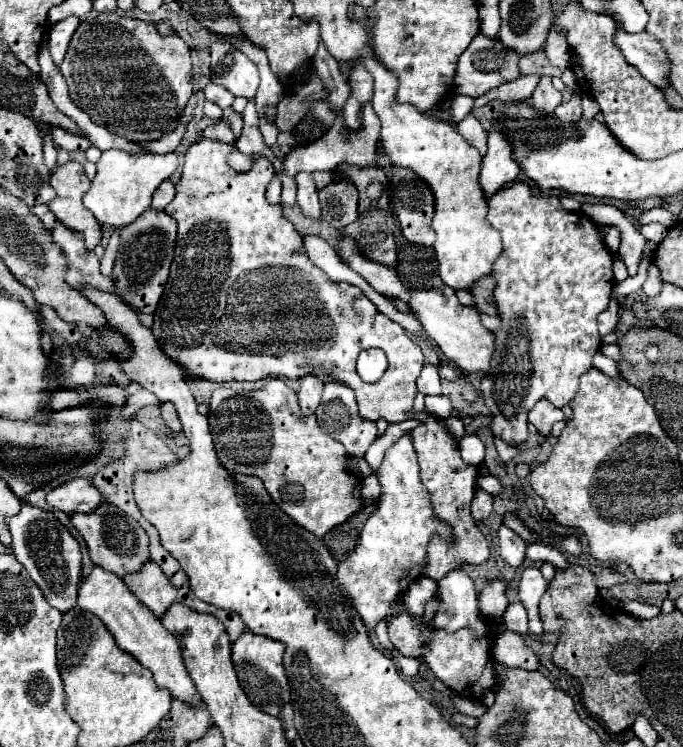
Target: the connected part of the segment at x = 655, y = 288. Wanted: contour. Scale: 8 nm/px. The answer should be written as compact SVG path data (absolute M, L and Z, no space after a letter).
M651 264L651 268L649 268L649 278L647 278L645 284L643 284L643 294L649 296L649 298L655 298L655 296L661 292L661 286L663 286L663 280L661 280L655 264Z

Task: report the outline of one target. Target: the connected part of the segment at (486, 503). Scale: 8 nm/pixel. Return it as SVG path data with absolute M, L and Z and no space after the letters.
M477 490L475 492L475 498L473 498L473 504L471 504L471 514L475 520L483 520L491 514L491 508L493 508L493 496L487 494L485 490Z

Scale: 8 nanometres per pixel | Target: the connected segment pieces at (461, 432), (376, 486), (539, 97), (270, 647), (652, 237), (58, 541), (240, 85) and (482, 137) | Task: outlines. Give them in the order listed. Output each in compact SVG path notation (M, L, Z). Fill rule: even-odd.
M449 416L449 418L445 418L445 426L447 426L449 434L453 436L453 440L459 444L463 440L463 436L465 436L465 424L463 424L463 420L459 416Z
M369 474L365 480L363 480L363 490L361 490L361 496L363 496L363 504L365 506L371 506L379 500L381 496L381 484L379 484L379 478L377 474Z
M541 76L539 86L535 88L535 92L533 92L533 96L531 96L531 102L533 102L533 106L535 106L539 112L551 114L551 112L563 102L563 96L561 96L559 90L553 88L549 76Z
M245 630L231 646L231 658L233 658L235 672L237 672L237 678L239 678L243 692L247 694L247 698L251 698L251 702L259 710L263 710L271 716L277 716L281 706L289 702L289 682L285 676L283 654L285 654L283 642L253 634L249 630Z
M647 224L647 226L641 226L639 230L649 242L655 242L655 244L661 244L661 240L665 240L665 234L667 234L667 228L661 224Z
M23 504L21 512L11 518L9 530L13 536L11 550L15 558L25 566L31 580L41 588L45 600L67 612L77 604L77 590L81 582L81 550L79 542L71 536L71 532L53 516L53 512Z
M217 40L211 44L211 80L233 92L233 96L251 98L259 84L259 72L243 52Z
M469 114L465 120L461 120L457 124L457 130L471 146L475 146L481 152L481 156L485 156L485 152L487 152L487 130L481 126L481 122L473 114Z

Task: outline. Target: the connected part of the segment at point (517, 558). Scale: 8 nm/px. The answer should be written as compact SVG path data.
M499 528L499 550L503 560L511 566L520 567L526 558L527 542L519 538L511 528Z

